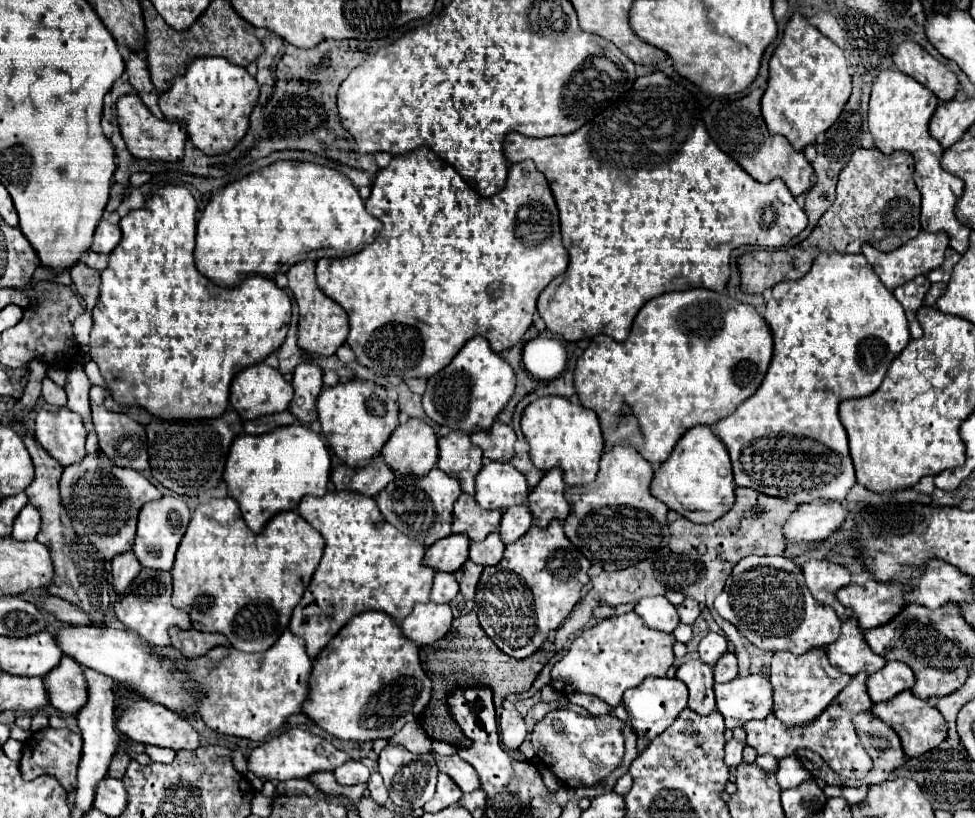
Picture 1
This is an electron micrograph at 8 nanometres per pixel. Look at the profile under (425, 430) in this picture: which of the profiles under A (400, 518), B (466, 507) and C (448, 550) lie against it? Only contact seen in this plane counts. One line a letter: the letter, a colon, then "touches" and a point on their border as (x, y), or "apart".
A: touches (417, 475)
B: apart
C: apart

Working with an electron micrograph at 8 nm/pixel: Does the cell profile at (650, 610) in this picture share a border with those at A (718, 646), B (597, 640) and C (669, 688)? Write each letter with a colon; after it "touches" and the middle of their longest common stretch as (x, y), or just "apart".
A: apart
B: touches (647, 625)
C: apart

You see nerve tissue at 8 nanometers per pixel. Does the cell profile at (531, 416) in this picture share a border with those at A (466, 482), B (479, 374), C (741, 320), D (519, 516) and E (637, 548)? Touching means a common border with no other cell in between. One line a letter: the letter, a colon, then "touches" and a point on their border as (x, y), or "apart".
A: apart
B: apart
C: touches (598, 422)
D: apart
E: touches (596, 475)

